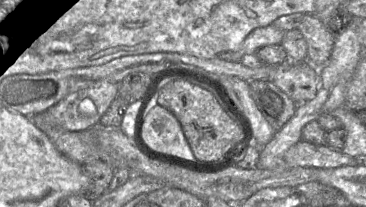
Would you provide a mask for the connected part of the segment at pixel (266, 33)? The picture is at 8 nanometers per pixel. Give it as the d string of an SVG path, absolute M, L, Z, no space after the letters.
M273 24L267 27L257 28L247 36L241 44L240 49L225 52L216 58L230 62L241 62L245 55L255 54L263 47L281 45L284 34L284 31L276 28Z

